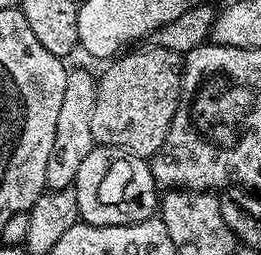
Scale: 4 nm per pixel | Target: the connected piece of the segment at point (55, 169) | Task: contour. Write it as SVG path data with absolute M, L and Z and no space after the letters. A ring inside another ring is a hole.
M78 68L67 71L64 98L60 102L60 114L56 117L56 142L52 142L52 154L48 154L48 166L44 170L49 191L71 187L84 158L95 148L92 138L92 110L96 106L98 81L95 73Z

